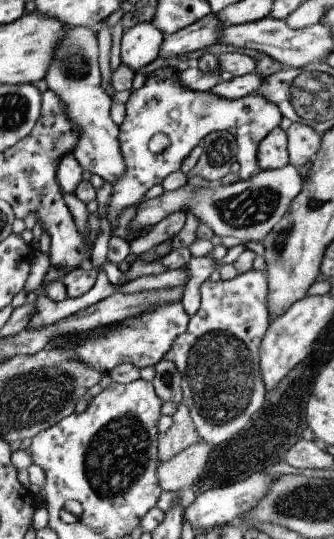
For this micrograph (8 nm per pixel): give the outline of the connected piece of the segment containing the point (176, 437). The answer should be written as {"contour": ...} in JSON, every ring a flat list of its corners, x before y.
{"contour":[[181,400,177,403,177,409,171,416,172,426,157,436,157,459,160,463,170,460,170,457,182,452,188,445,196,443,198,436,183,402]]}

